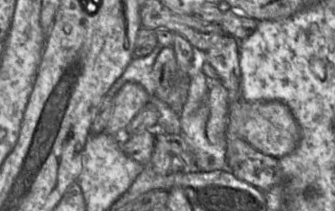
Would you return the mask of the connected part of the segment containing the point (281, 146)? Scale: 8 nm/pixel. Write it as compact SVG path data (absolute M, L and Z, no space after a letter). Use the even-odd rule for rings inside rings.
M242 98L229 102L227 127L245 139L256 150L280 159L292 153L299 142L299 126L289 107L277 100L247 102Z

